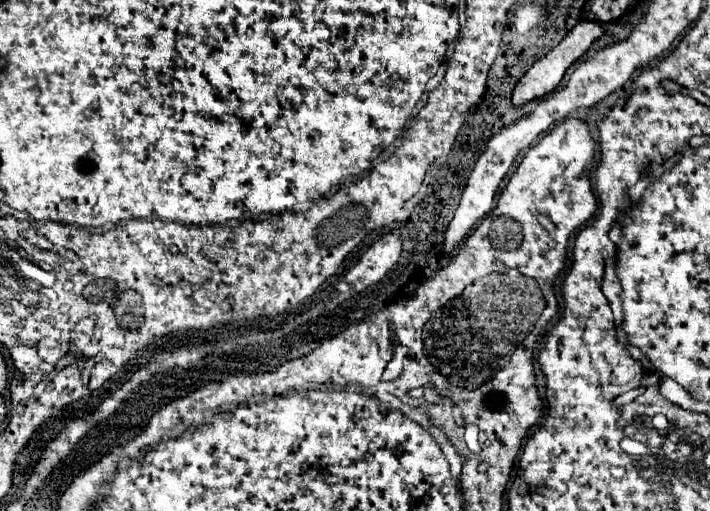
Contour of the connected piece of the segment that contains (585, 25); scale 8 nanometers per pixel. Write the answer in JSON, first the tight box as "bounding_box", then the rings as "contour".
{"bounding_box":[513,20,603,104],"contour":[[[581,20],[545,58],[537,60],[537,62],[527,70],[527,74],[517,82],[517,86],[515,86],[515,90],[513,90],[513,104],[525,104],[525,102],[531,102],[533,98],[539,98],[539,96],[545,96],[545,94],[553,92],[553,90],[559,86],[565,70],[567,70],[573,62],[577,62],[579,56],[583,56],[583,54],[589,50],[589,46],[591,46],[597,38],[601,38],[601,36],[603,36],[603,28],[601,28],[599,22],[585,22],[585,20]]]}

